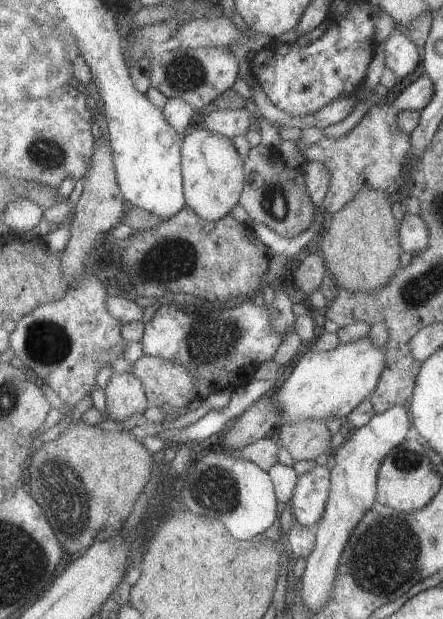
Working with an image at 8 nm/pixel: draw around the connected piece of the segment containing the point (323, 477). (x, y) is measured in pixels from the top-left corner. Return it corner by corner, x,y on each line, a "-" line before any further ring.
316,465
313,470
308,470
297,475
297,483
294,487
291,500
288,502
291,506
293,520
298,524
314,530
317,522
324,514
324,507
329,493
329,468

